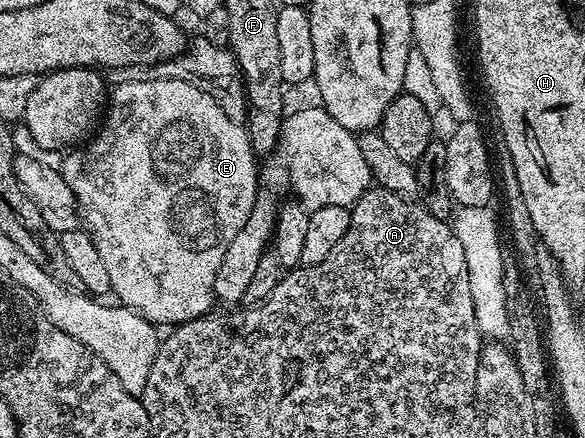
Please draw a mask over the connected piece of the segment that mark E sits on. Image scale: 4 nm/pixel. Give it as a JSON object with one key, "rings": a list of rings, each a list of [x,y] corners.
{"rings":[[[162,75],[156,77],[156,81],[140,79],[114,86],[109,93],[109,104],[106,106],[101,128],[86,144],[72,148],[62,158],[61,172],[65,183],[69,183],[69,191],[73,191],[75,208],[82,224],[96,245],[102,262],[105,263],[111,284],[110,292],[119,296],[120,298],[116,298],[126,308],[135,310],[152,325],[174,327],[184,325],[186,321],[192,321],[198,317],[208,316],[212,312],[211,304],[216,304],[217,301],[215,280],[221,263],[229,251],[229,243],[233,243],[237,231],[245,227],[245,219],[249,219],[249,211],[253,211],[255,192],[259,190],[259,169],[257,168],[257,154],[251,149],[251,140],[247,138],[246,128],[234,122],[233,119],[229,119],[211,93],[207,94],[205,90],[198,89],[200,86],[193,81],[169,79]]]}

